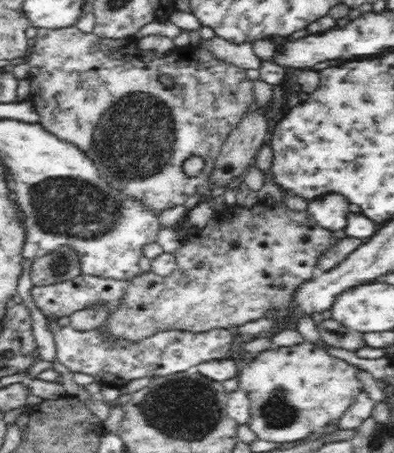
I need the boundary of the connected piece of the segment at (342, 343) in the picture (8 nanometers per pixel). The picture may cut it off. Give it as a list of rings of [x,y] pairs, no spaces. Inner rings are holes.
[[[323,320],[319,325],[319,333],[330,347],[337,350],[355,354],[363,348],[369,348],[363,339],[364,334],[362,332],[353,330],[336,320]]]

